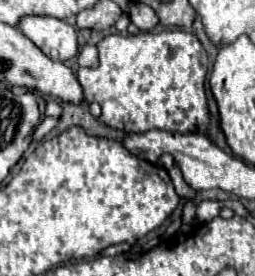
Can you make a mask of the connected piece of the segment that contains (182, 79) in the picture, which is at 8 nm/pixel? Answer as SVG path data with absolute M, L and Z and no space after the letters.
M162 31L162 33L138 33L138 35L108 35L98 43L100 65L94 69L80 67L78 81L86 99L102 105L100 121L112 128L132 131L166 129L178 133L204 133L208 127L208 101L204 93L204 77L208 69L206 51L200 41L186 31Z

